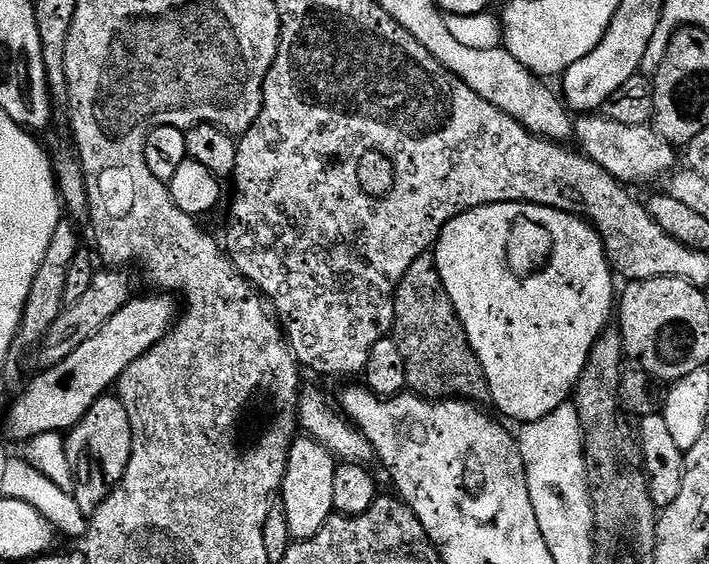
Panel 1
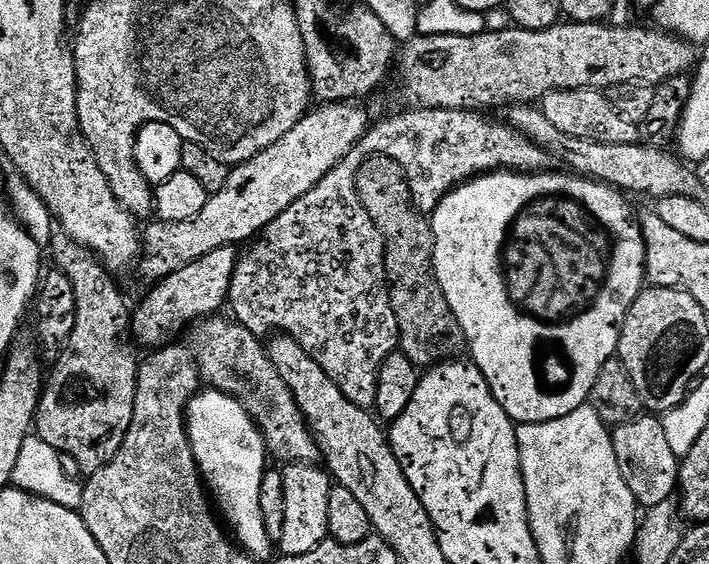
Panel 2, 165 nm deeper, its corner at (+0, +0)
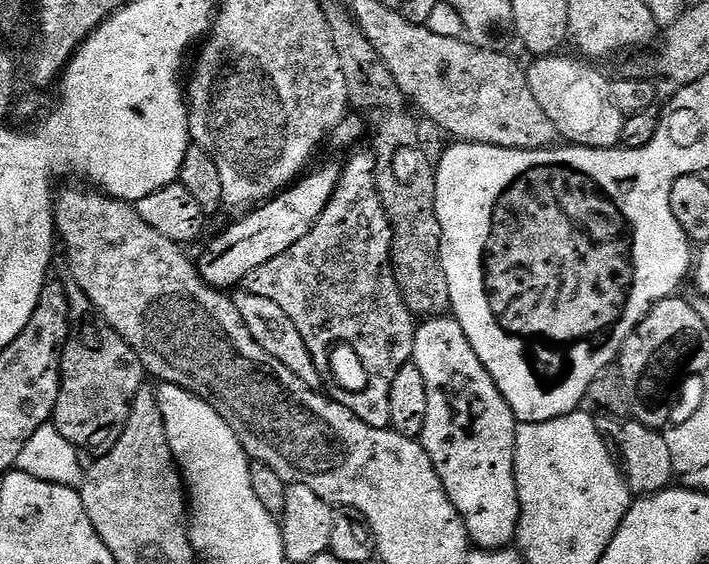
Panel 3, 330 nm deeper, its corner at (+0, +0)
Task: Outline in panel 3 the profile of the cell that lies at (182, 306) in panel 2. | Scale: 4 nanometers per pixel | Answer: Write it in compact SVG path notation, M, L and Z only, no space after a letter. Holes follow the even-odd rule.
M328 162L314 172L309 171L259 206L245 211L245 216L237 224L230 225L221 236L216 236L209 242L208 249L201 254L200 260L198 256L200 277L211 288L232 290L243 285L250 270L258 270L258 266L266 266L266 262L278 258L278 254L286 254L286 250L290 250L298 238L306 238L306 234L310 234L322 210L326 210L340 181L341 171L339 163Z

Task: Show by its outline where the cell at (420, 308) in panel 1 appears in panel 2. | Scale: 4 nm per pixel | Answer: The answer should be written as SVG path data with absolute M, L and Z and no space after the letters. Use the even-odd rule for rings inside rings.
M369 156L356 175L356 193L366 206L366 214L378 226L378 230L384 239L384 268L388 272L388 293L394 314L398 318L398 330L400 331L399 351L410 358L416 367L427 370L437 362L452 362L461 351L467 349L468 339L458 322L454 318L454 310L450 310L450 302L446 302L446 294L442 294L442 286L436 277L434 270L434 230L431 219L416 207L412 200L412 191L408 175L403 166L389 156Z

